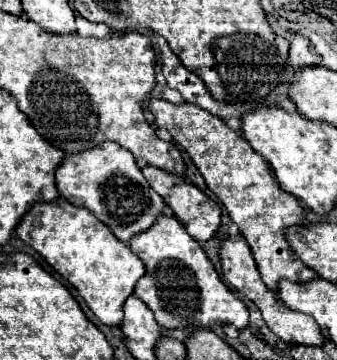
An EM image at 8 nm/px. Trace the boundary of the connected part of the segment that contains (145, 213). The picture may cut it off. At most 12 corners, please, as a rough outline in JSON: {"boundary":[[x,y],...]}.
{"boundary":[[117,142],[65,154],[67,202],[125,244],[165,210]]}

